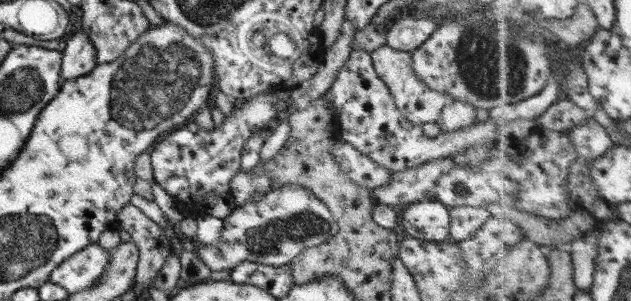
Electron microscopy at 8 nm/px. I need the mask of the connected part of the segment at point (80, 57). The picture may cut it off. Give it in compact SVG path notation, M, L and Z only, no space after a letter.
M80 31L68 35L64 50L61 52L59 83L84 76L95 67L96 63L95 50L88 40L87 34Z

